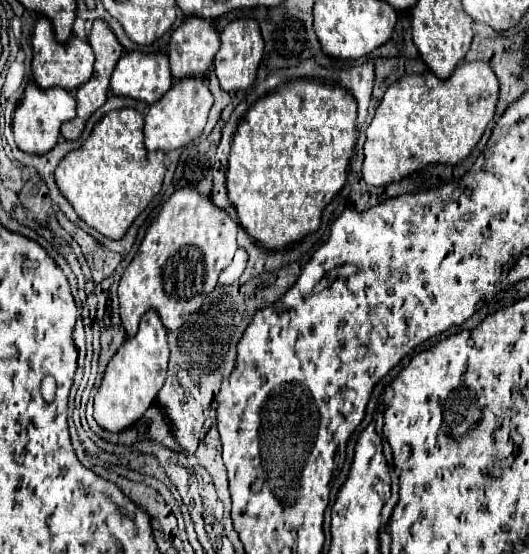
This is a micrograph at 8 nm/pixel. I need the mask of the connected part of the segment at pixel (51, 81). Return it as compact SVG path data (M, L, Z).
M40 17L36 27L34 27L34 35L32 35L32 49L34 49L34 61L32 61L32 73L34 73L34 81L42 87L62 87L66 91L74 91L78 89L78 85L82 85L84 81L88 81L92 67L94 67L94 53L88 45L88 41L84 39L68 39L68 43L58 43L56 35L54 35L54 27L46 17Z

